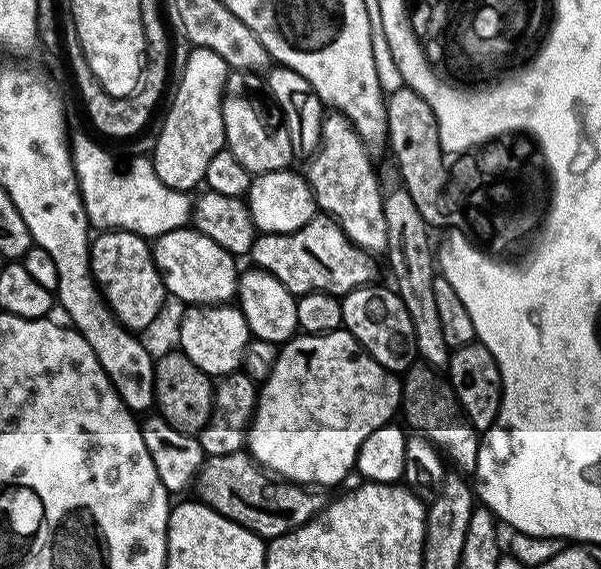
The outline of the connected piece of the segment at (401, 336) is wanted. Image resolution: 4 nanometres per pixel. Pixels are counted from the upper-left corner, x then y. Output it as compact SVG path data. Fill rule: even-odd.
M388 286L356 287L348 291L341 299L343 309L344 330L351 332L359 341L359 345L383 369L394 373L403 373L415 361L417 346L415 345L415 329L411 326L411 317L407 313L407 305Z

